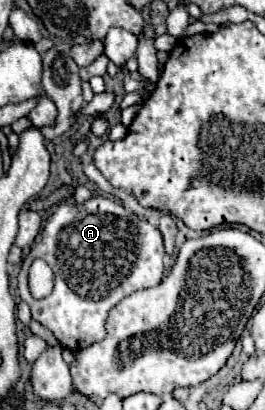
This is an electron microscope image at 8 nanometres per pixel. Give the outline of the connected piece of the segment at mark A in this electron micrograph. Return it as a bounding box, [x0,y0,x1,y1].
[18,196,164,352]

